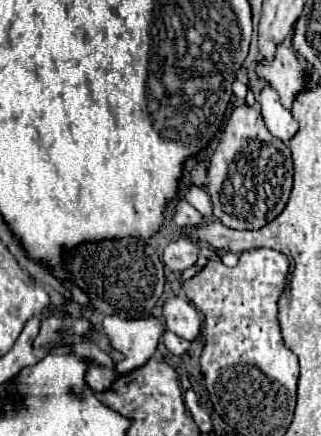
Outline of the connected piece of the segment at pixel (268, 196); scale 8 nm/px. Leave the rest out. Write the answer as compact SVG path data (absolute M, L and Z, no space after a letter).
M236 108L210 160L208 194L214 218L232 230L260 230L284 210L292 190L292 174L290 148L268 132L260 108Z

